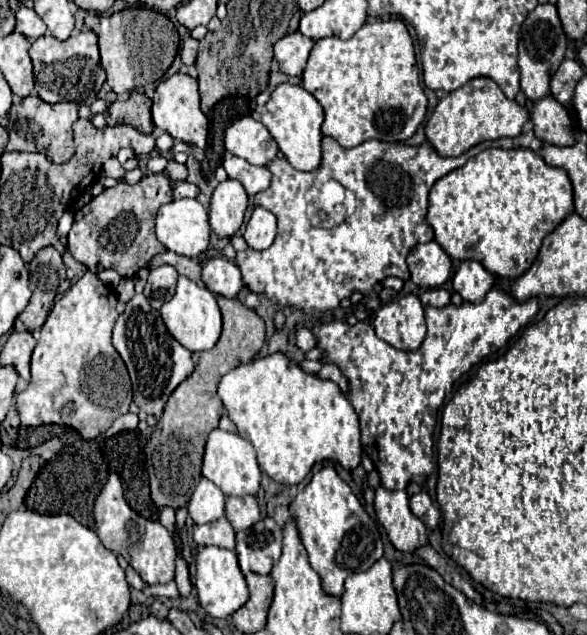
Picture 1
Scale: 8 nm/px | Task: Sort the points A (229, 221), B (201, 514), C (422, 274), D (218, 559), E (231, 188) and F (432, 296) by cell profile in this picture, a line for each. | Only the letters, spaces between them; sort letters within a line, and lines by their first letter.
A E
B
C
D
F

